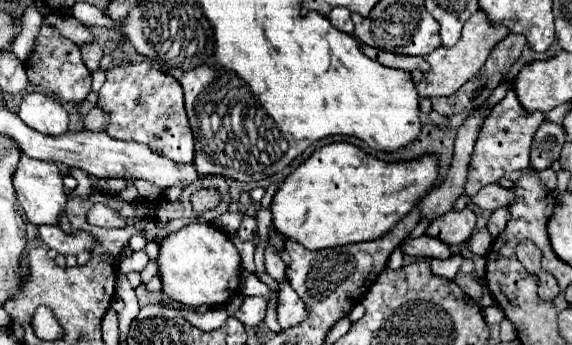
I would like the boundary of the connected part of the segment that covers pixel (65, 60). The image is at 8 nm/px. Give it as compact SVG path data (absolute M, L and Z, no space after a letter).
M42 20L42 26L40 26L40 32L34 40L34 48L32 48L32 54L26 62L26 72L28 72L28 80L34 84L34 86L40 86L42 90L46 92L52 92L56 94L58 98L62 100L68 100L68 102L80 102L88 96L90 92L90 72L88 68L84 66L82 58L80 58L80 48L64 38L52 24L48 24L46 20Z

